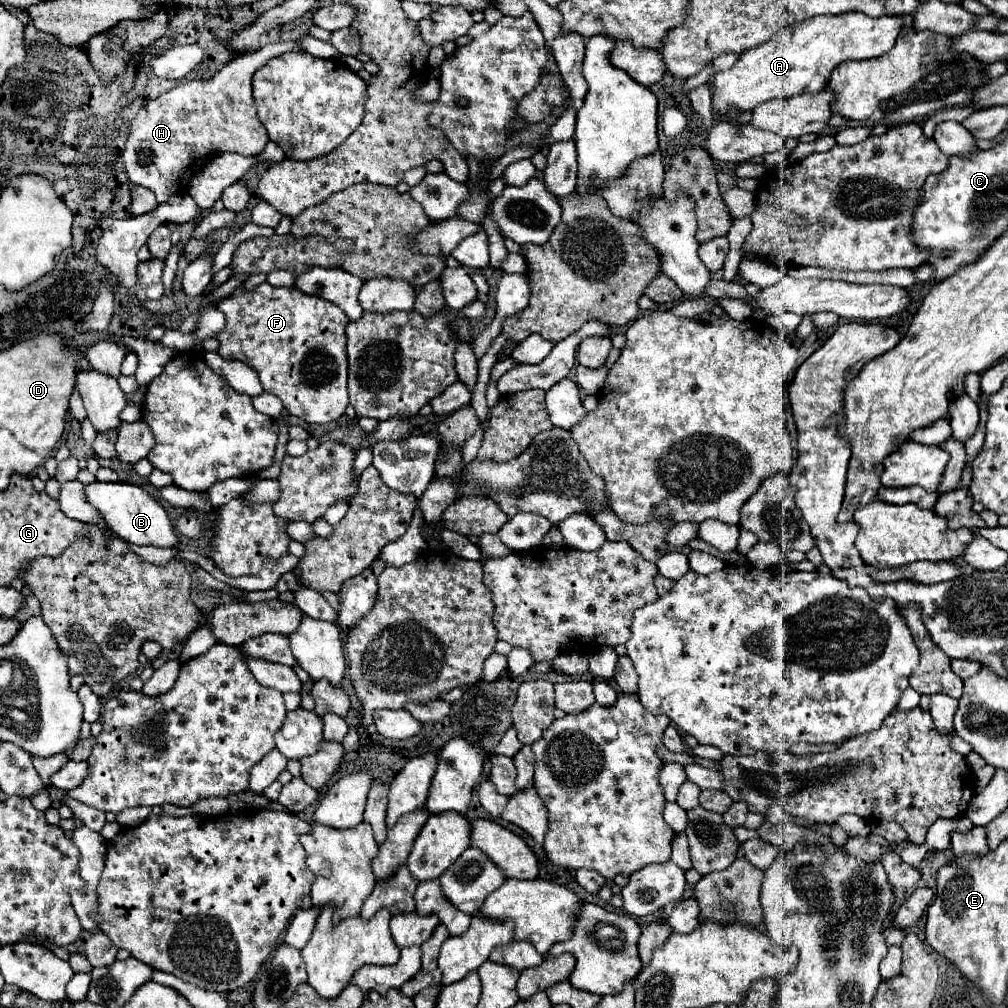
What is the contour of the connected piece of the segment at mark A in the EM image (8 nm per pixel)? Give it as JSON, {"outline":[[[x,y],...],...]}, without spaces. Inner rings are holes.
{"outline":[[[865,13],[819,15],[797,25],[777,31],[769,41],[747,49],[739,61],[729,69],[715,75],[713,113],[725,115],[729,107],[751,111],[759,103],[777,97],[793,97],[801,93],[819,93],[825,89],[831,71],[847,59],[873,59],[885,55],[905,25],[905,17],[881,15],[869,17]]]}

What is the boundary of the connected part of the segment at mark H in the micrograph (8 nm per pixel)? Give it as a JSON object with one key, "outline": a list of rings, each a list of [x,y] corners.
{"outline":[[[297,41],[265,43],[263,49],[237,55],[221,71],[209,79],[185,81],[157,99],[145,103],[131,121],[123,161],[131,183],[151,189],[157,201],[167,201],[179,187],[187,187],[189,179],[201,165],[221,153],[241,153],[245,157],[259,155],[269,137],[265,125],[257,117],[251,95],[251,77],[271,57],[301,49]]]}

